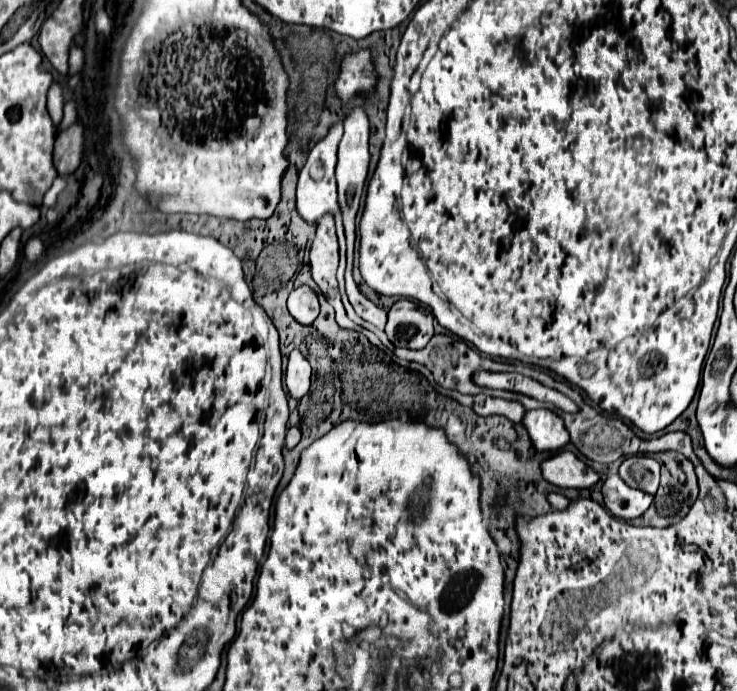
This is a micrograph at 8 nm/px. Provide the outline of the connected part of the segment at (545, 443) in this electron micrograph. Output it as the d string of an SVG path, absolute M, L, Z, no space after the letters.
M529 411L523 425L527 427L531 441L539 451L557 451L569 443L569 431L563 419L553 411Z

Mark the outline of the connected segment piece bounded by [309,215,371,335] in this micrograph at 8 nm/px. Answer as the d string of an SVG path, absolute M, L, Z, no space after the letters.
M325 215L321 217L321 221L317 223L317 233L311 245L311 273L315 283L319 285L319 289L323 291L323 295L327 297L327 301L333 305L335 313L337 313L337 323L343 329L355 329L361 333L371 335L369 331L361 329L359 325L355 325L347 313L345 307L341 303L341 295L339 295L339 285L337 285L337 265L339 265L339 245L337 245L337 235L335 235L335 223L333 217Z

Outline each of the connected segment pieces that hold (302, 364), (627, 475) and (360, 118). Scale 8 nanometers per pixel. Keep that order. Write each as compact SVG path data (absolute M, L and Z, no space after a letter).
M293 349L287 363L285 373L285 387L293 399L301 399L309 393L311 387L311 365L309 361L299 353L299 349Z
M631 455L619 467L621 479L635 489L655 495L659 487L659 463L647 455Z
M355 107L345 119L345 135L339 143L339 153L337 153L337 187L339 187L339 207L343 215L345 235L347 235L347 261L353 261L355 217L367 181L367 167L369 167L369 119L361 107Z

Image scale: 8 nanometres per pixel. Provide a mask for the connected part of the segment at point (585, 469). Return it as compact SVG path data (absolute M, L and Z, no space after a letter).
M561 451L555 457L545 459L541 471L543 477L557 487L589 489L599 481L599 473L571 451Z

